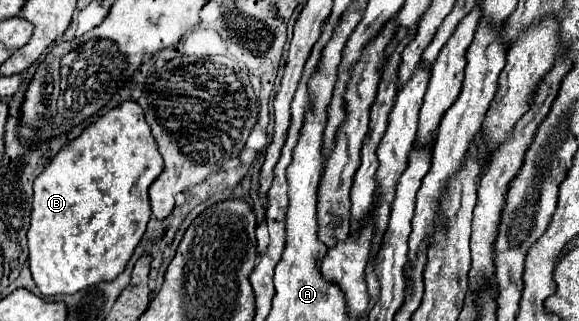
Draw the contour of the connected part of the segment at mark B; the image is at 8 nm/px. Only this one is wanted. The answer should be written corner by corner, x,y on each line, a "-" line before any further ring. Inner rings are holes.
127,100
83,130
79,138
59,150
33,184
31,222
27,230
29,270
43,296
75,294
97,282
117,278
145,234
151,208
147,188
163,172
163,158
153,142
141,106

